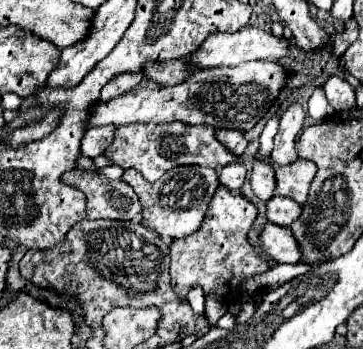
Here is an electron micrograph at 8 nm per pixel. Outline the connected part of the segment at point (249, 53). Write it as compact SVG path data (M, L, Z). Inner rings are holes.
M244 27L240 29L240 33L216 33L216 37L208 37L208 41L204 43L204 49L200 49L200 53L192 53L192 57L188 57L188 61L192 61L192 65L200 65L200 67L220 67L220 65L240 65L244 61L254 61L254 59L270 59L270 61L278 61L288 57L288 39L286 37L276 37L268 31L262 29L254 29L254 27Z

